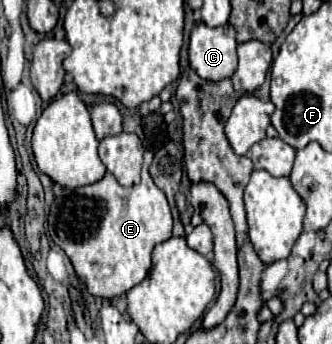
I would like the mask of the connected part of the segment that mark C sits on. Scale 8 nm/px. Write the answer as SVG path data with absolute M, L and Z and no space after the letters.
M196 25L190 35L190 67L206 81L222 81L236 71L236 37L232 25Z

